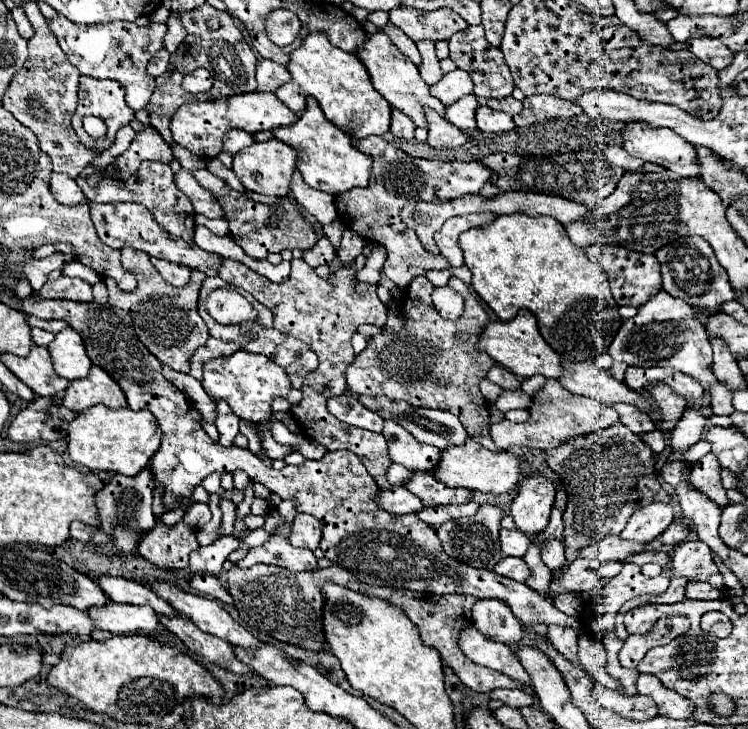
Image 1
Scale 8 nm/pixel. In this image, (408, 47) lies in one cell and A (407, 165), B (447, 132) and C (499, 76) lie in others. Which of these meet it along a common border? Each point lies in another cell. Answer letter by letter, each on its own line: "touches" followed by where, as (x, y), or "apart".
A: apart
B: apart
C: apart

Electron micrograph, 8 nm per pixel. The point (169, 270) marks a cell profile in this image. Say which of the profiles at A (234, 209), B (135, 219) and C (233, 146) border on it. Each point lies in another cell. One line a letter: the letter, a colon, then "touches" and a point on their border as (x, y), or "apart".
A: apart
B: touches (171, 261)
C: apart

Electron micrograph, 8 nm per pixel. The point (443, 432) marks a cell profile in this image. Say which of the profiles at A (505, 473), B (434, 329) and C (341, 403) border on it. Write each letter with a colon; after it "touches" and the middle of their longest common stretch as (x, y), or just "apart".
A: touches (455, 444)
B: touches (420, 407)
C: touches (369, 409)

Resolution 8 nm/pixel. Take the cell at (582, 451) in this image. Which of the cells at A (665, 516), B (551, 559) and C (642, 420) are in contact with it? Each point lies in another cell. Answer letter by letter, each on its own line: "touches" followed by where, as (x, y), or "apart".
A: touches (641, 507)
B: touches (564, 551)
C: touches (629, 428)

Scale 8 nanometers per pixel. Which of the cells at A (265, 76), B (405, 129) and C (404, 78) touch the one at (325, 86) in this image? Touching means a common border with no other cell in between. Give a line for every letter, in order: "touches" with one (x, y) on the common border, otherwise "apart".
A: touches (288, 80)
B: touches (390, 118)
C: touches (371, 80)

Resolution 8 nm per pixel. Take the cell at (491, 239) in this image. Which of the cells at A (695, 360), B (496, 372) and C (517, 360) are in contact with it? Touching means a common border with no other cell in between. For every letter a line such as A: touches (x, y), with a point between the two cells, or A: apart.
A: touches (615, 335)
B: apart
C: touches (537, 328)

